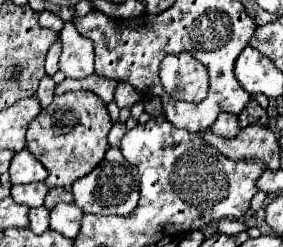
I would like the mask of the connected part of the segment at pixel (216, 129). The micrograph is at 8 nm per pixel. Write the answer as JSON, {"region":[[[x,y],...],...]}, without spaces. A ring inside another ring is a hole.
{"region":[[[220,113],[218,119],[214,121],[214,125],[210,127],[210,131],[218,137],[230,137],[234,139],[240,133],[240,125],[238,125],[238,115],[234,113]]]}

